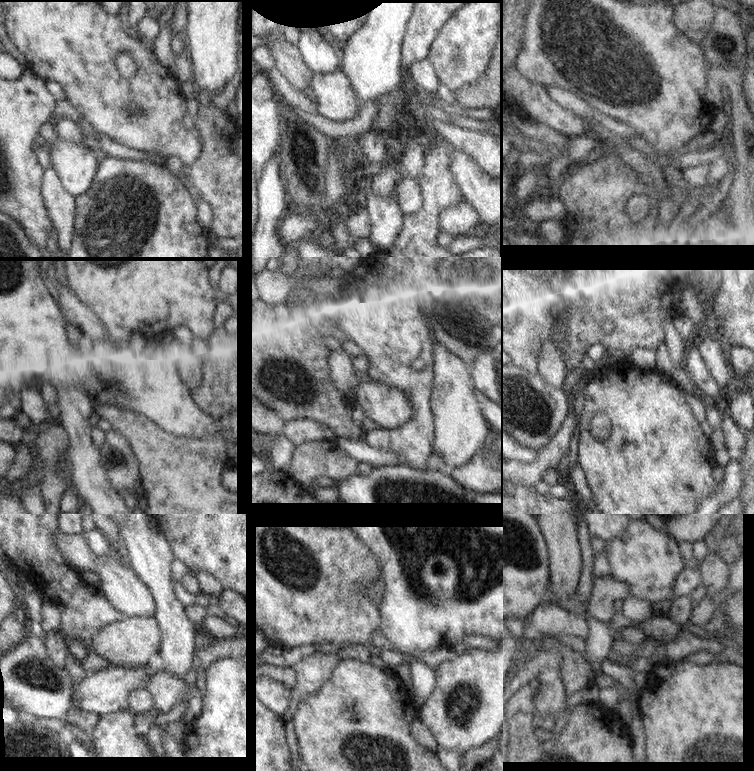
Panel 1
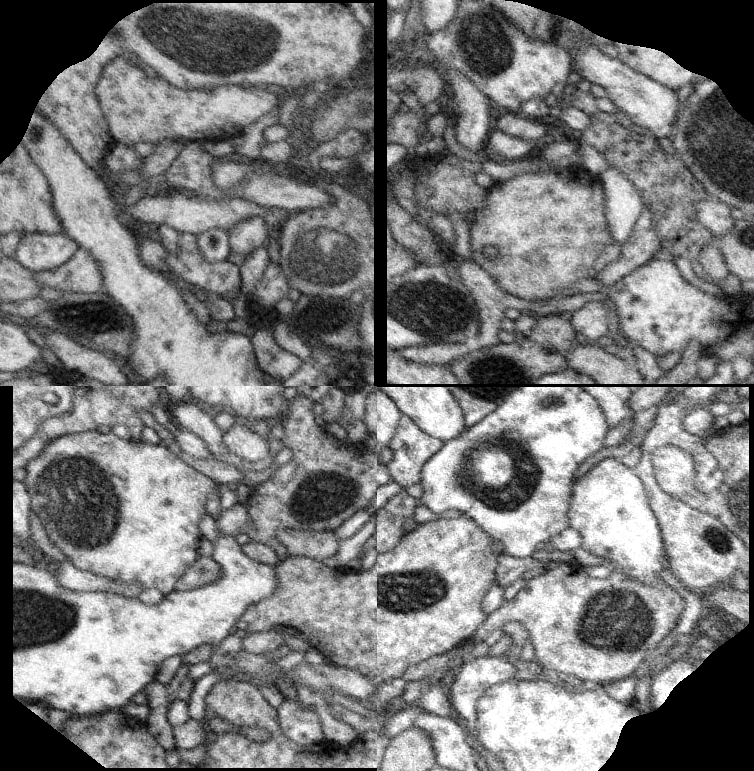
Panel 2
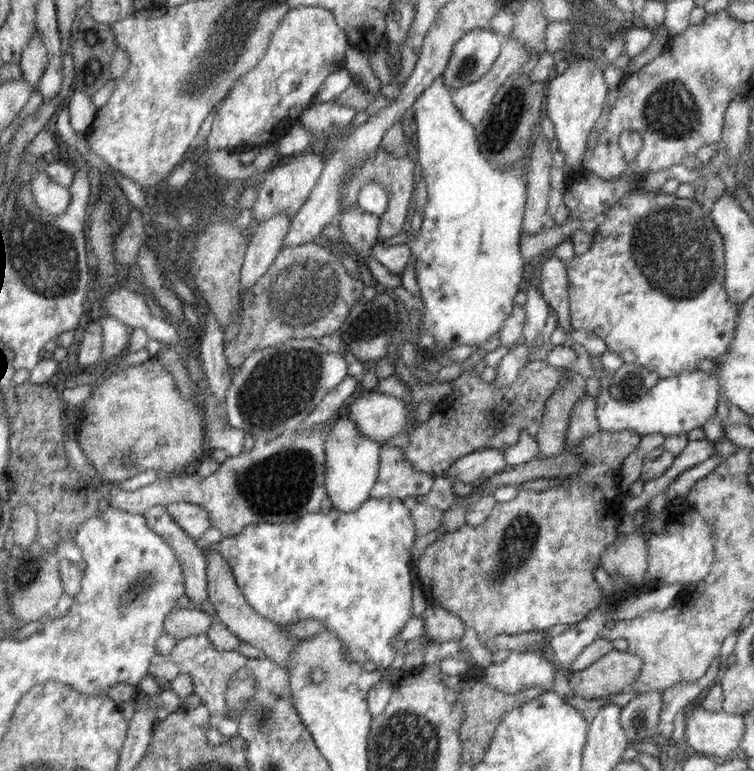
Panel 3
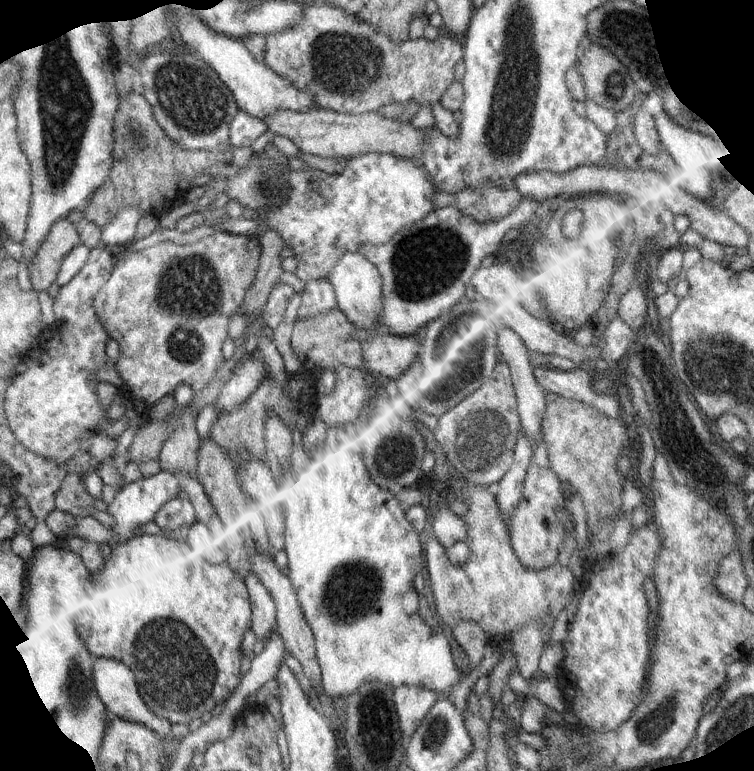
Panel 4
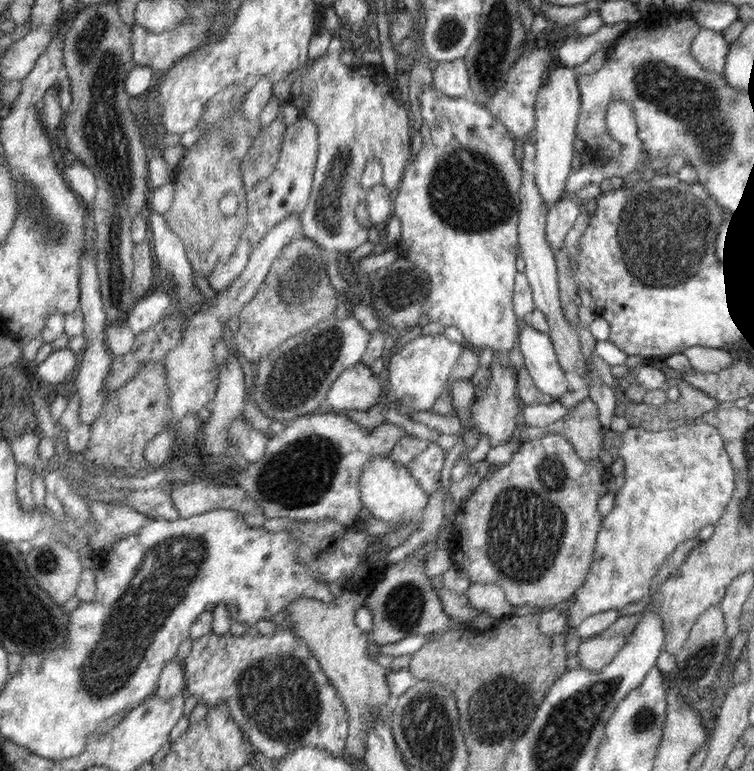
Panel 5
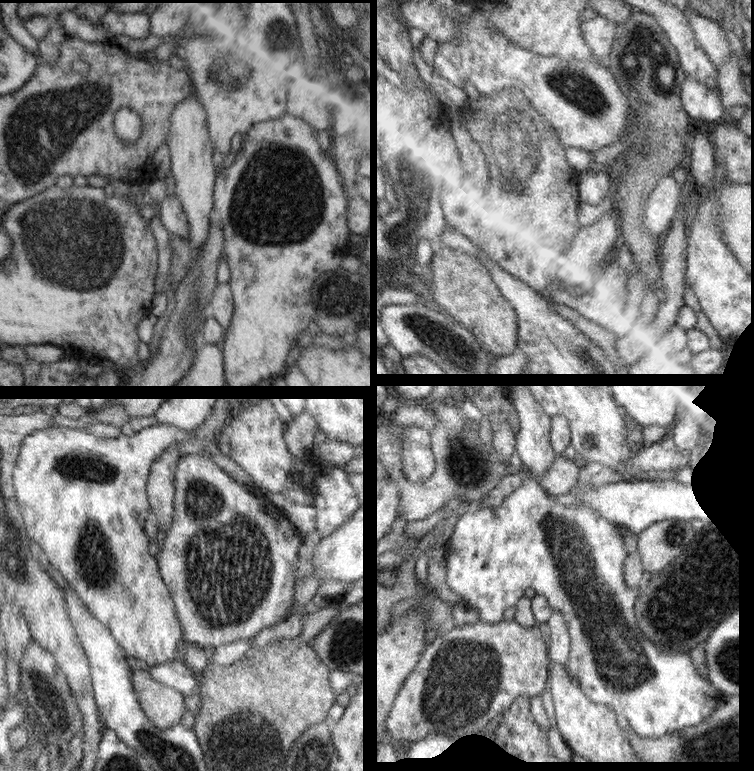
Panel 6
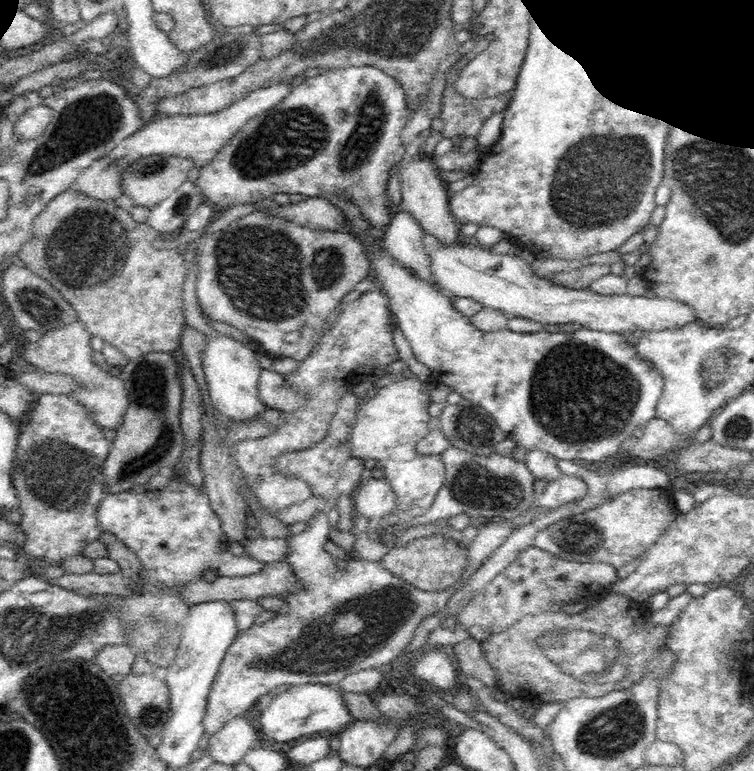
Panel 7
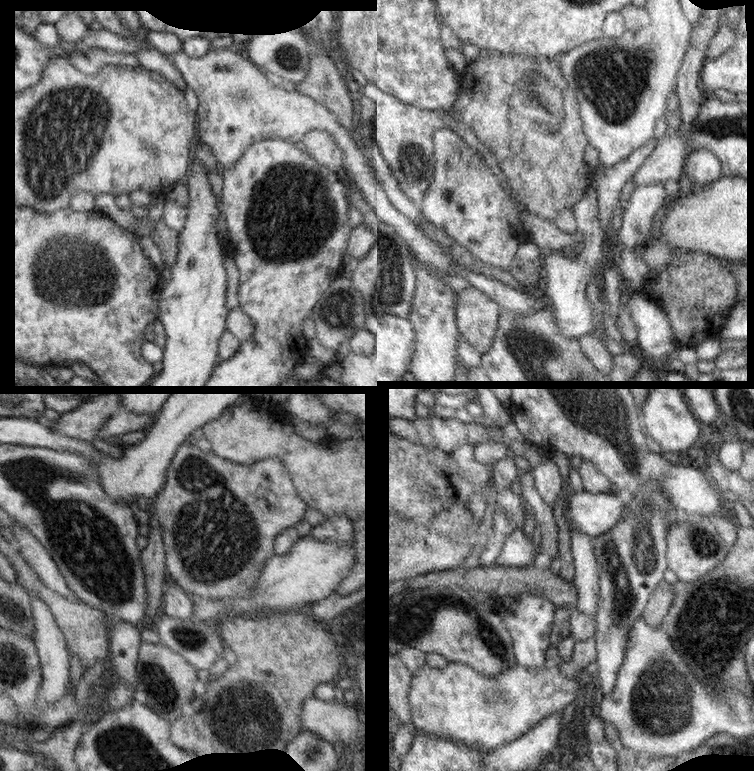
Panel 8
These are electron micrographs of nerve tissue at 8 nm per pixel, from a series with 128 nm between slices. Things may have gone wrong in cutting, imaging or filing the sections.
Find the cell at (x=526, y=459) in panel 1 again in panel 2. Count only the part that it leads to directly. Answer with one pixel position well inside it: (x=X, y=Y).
(x=442, y=353)

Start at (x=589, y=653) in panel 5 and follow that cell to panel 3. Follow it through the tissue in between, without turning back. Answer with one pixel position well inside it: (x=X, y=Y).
(x=609, y=674)

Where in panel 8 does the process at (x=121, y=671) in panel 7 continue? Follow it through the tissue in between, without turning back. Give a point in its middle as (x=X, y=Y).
(x=660, y=605)

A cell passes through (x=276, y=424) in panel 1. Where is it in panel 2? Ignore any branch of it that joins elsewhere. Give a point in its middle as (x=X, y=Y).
(x=322, y=545)

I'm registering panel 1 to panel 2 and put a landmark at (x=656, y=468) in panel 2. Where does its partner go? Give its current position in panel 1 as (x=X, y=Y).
(x=519, y=683)

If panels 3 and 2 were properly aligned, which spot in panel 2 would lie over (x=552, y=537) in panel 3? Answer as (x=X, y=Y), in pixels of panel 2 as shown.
(x=376, y=607)

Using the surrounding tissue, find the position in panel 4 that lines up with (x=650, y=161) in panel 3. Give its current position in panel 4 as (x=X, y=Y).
(x=233, y=745)

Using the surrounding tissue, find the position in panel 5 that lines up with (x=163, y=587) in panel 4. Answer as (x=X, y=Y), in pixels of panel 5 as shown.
(x=639, y=304)

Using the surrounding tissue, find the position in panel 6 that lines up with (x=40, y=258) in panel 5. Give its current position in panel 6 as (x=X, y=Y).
(x=718, y=284)

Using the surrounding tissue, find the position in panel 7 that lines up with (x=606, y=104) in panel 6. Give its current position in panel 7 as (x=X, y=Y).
(x=596, y=746)

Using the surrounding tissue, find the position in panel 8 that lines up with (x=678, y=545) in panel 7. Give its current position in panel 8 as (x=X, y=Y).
(x=401, y=69)

